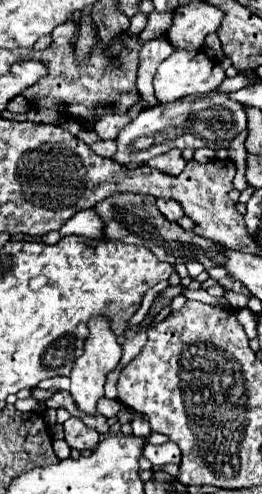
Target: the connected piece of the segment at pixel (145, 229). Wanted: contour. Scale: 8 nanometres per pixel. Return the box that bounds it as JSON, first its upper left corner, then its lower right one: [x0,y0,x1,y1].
[93,193,225,269]

